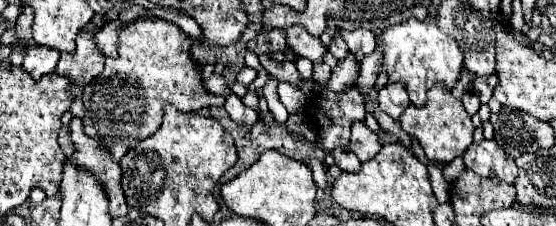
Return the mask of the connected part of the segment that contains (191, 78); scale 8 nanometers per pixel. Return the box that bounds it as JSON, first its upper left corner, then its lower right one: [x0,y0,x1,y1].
[83,19,225,161]

